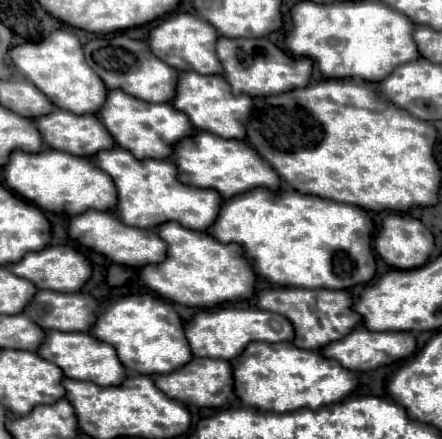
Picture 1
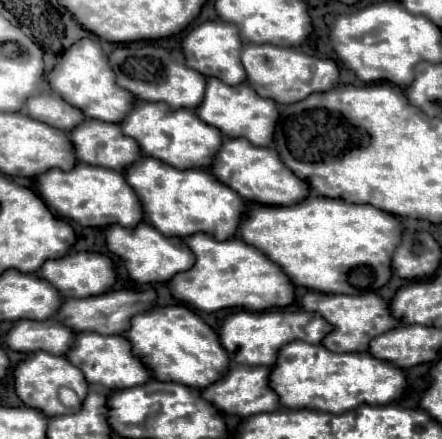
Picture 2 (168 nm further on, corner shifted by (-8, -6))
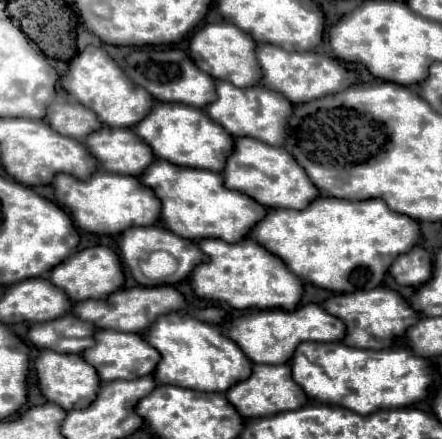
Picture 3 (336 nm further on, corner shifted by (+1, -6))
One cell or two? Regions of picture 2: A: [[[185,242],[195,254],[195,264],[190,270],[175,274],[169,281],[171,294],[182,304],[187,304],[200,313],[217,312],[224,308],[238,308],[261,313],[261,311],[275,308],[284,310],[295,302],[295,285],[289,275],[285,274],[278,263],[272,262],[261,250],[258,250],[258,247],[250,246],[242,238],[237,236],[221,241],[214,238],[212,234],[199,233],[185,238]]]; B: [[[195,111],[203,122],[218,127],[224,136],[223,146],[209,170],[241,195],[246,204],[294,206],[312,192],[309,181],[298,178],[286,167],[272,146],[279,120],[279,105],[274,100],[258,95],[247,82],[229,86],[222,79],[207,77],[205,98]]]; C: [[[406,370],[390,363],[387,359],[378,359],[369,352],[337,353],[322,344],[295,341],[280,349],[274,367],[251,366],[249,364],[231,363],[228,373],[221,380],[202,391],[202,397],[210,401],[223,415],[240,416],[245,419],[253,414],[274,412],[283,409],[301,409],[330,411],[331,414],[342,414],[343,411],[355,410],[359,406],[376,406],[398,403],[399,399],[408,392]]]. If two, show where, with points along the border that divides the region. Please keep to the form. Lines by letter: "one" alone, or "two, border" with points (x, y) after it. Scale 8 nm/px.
A: one
B: two, border (224, 138), (240, 136), (247, 138), (255, 145), (271, 146)
C: two, border (273, 367), (269, 373), (269, 385), (278, 396), (279, 404), (282, 407)

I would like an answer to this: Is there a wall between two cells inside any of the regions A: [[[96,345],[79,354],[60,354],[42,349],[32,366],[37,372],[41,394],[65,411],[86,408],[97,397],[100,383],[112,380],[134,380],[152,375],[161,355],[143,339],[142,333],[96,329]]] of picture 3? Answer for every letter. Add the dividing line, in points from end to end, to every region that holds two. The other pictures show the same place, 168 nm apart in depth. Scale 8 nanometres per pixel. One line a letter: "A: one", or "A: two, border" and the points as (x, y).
A: two, border (80, 354), (95, 370), (101, 381)

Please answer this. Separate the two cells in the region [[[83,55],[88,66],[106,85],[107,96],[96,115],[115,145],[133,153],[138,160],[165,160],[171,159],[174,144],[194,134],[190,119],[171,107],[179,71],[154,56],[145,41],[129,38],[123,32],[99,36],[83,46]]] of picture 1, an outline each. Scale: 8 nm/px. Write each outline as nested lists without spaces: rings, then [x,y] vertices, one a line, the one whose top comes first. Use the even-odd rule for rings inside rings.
[[[123,32],[111,36],[99,36],[83,46],[83,55],[88,66],[106,85],[107,91],[121,89],[130,93],[130,96],[150,103],[171,102],[175,95],[175,81],[178,81],[179,71],[154,56],[143,40],[134,40]]]
[[[121,89],[107,91],[104,103],[96,110],[96,115],[114,139],[115,145],[133,153],[138,160],[171,159],[174,144],[195,131],[195,128],[191,127],[190,119],[187,119],[183,112],[175,111],[171,102],[150,103],[130,96],[130,93]]]

